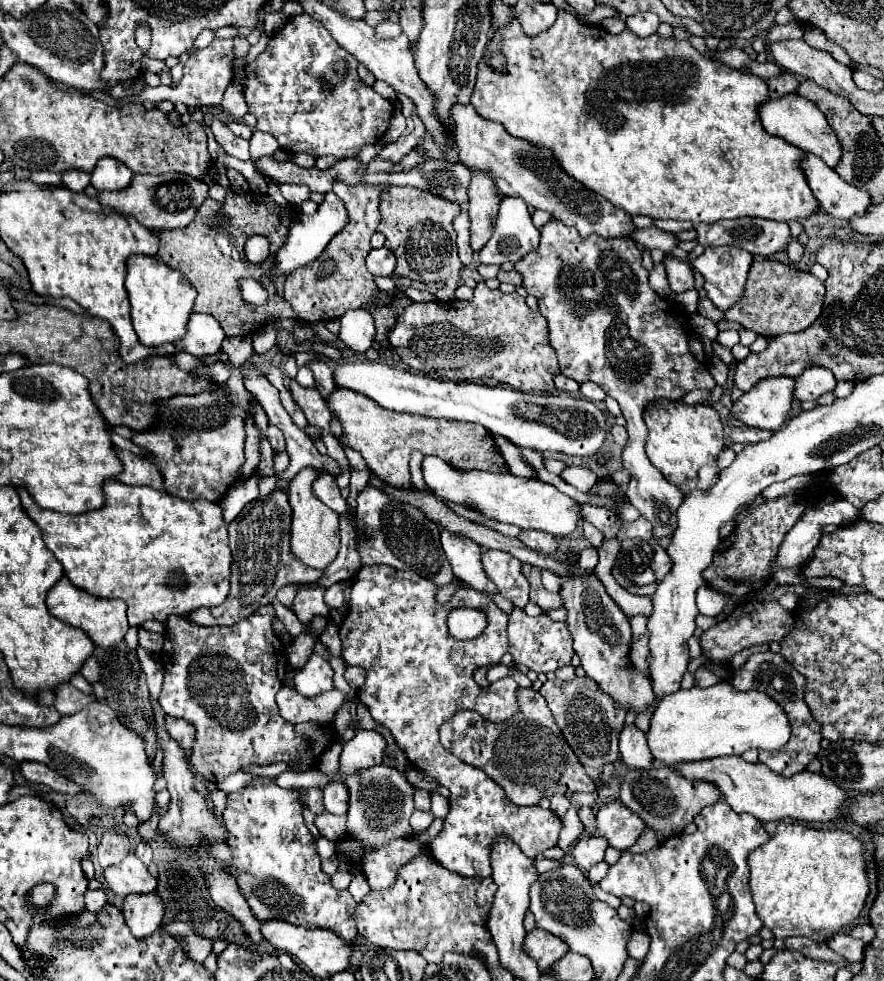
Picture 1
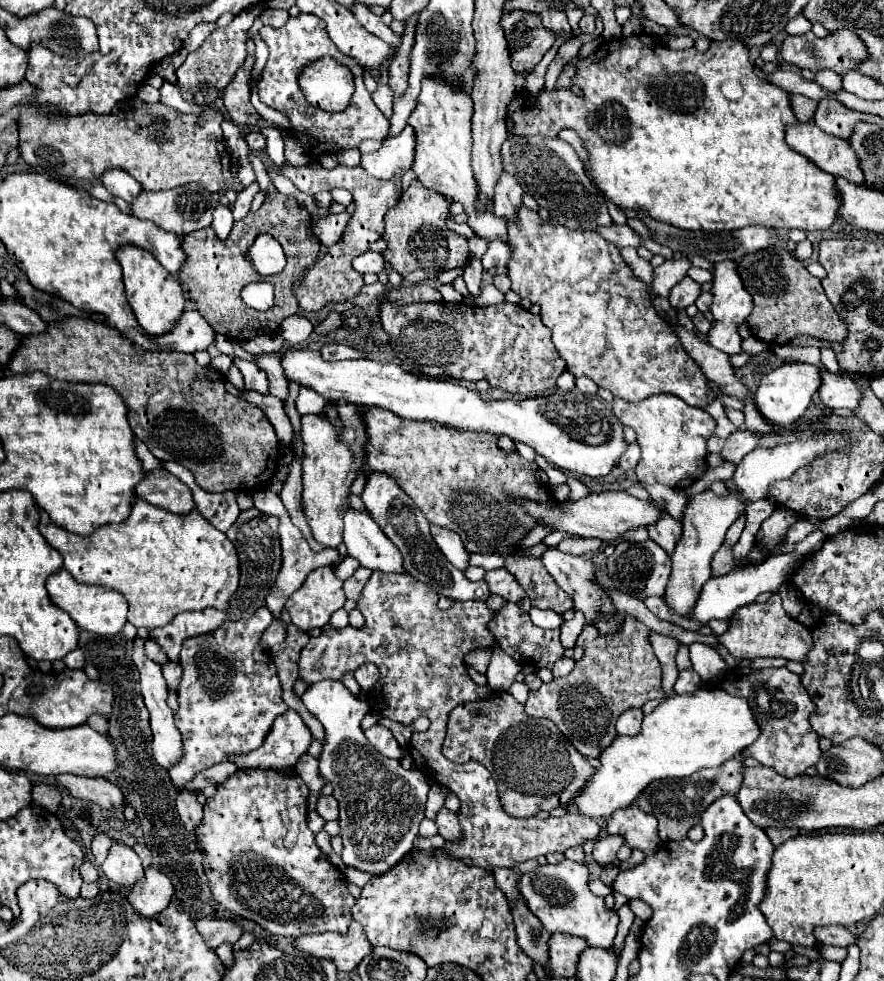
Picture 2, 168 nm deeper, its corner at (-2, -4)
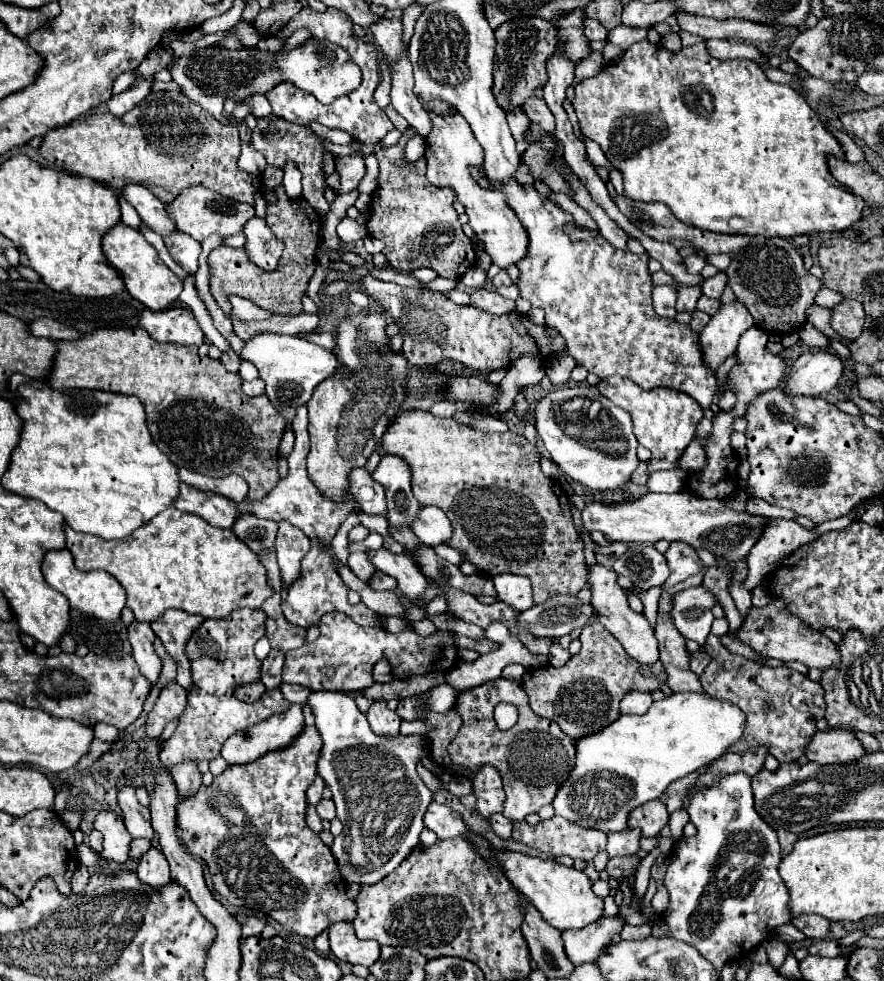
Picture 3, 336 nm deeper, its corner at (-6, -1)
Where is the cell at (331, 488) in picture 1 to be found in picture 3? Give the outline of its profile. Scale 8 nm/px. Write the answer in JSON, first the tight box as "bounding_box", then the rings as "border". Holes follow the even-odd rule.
{"bounding_box":[367,548,427,600],"border":[[[379,548],[379,550],[367,550],[367,560],[377,570],[393,576],[397,580],[397,590],[405,594],[409,600],[415,600],[423,594],[427,578],[409,558],[403,558],[403,554],[393,554],[387,548]]]}

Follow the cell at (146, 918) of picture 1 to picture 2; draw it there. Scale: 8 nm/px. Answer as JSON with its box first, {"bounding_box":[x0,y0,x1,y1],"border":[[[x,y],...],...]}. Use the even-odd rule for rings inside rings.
{"bounding_box":[129,867,173,917],"border":[[[155,867],[145,869],[145,877],[133,885],[129,891],[129,901],[135,907],[137,913],[143,917],[153,917],[155,913],[161,913],[169,905],[173,897],[173,883],[171,879],[157,871]]]}

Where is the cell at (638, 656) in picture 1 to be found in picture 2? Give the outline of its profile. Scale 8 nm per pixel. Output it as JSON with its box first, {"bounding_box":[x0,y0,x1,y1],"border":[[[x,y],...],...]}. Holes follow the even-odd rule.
{"bounding_box":[525,615,665,759],"border":[[[625,615],[623,631],[613,635],[603,635],[587,623],[577,645],[585,651],[583,659],[575,663],[567,677],[553,679],[537,691],[529,691],[525,711],[531,717],[551,719],[581,755],[595,759],[599,757],[599,749],[611,745],[613,737],[617,737],[615,721],[619,713],[631,707],[643,707],[649,699],[665,697],[661,689],[661,663],[649,643],[649,627],[631,615]]]}

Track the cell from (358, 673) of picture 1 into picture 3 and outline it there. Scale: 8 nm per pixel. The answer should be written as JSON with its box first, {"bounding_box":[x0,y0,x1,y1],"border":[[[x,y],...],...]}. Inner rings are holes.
{"bounding_box":[373,660,393,684],"border":[[[379,660],[379,662],[373,666],[373,680],[379,682],[379,684],[393,680],[393,676],[391,676],[391,666],[389,666],[387,660]]]}

